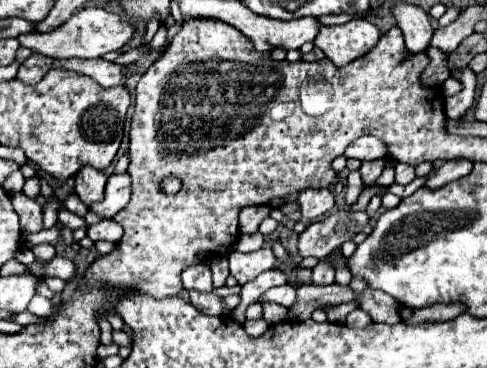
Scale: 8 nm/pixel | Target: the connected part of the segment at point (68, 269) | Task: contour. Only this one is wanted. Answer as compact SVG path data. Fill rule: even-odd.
M56 255L50 263L46 263L46 275L48 277L60 277L60 279L68 281L68 279L76 277L76 265L70 259Z

